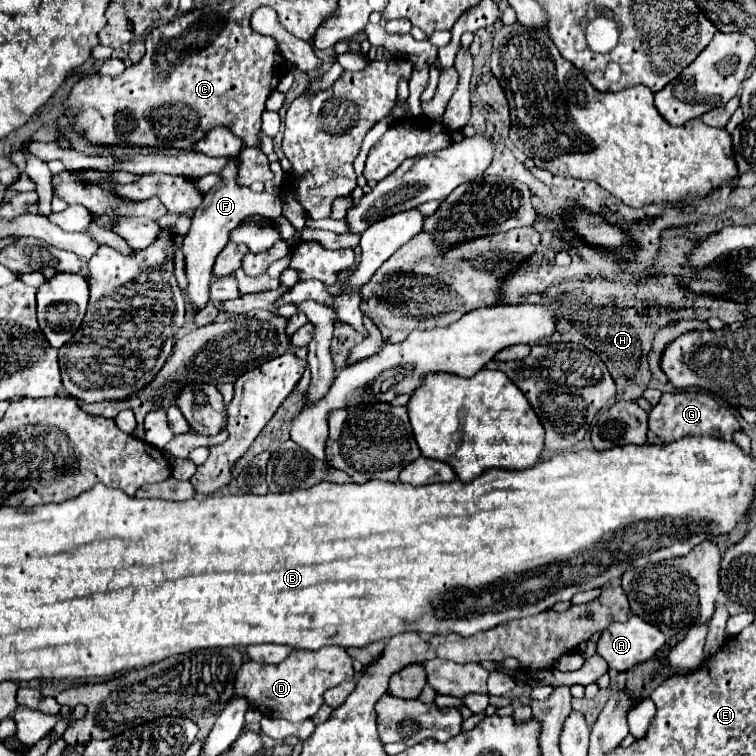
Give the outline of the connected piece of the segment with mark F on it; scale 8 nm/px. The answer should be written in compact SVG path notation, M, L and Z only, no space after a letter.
M231 157L229 163L219 171L223 181L203 195L205 201L201 201L201 209L197 209L197 213L193 213L191 227L183 239L183 253L185 253L187 279L189 279L185 297L191 301L193 313L201 311L209 301L209 279L211 279L213 263L215 263L215 257L219 255L219 251L227 245L229 233L249 215L259 213L259 215L265 215L271 219L277 219L281 215L279 195L253 193L249 187L237 185L237 169L239 169L239 161L237 161L237 157Z

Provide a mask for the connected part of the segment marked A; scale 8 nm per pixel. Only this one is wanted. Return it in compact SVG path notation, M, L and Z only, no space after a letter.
M631 615L625 623L613 623L601 633L597 653L611 669L627 671L653 657L663 645L665 635L657 627L637 615Z

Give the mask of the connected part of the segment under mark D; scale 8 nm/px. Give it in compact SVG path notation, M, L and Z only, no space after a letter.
M324 646L317 653L293 651L279 665L263 665L247 661L241 665L235 677L235 695L249 699L251 707L261 711L265 717L283 717L291 723L303 723L311 719L323 705L323 693L343 681L351 681L355 675L351 657L345 648Z

